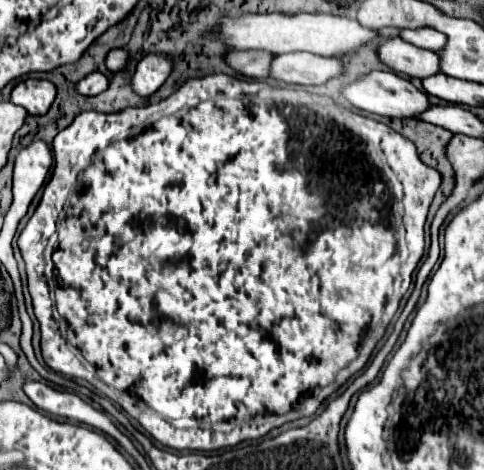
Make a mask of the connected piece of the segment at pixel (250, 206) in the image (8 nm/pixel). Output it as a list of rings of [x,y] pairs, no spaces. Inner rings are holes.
[[[208,75],[188,79],[178,91],[156,105],[132,107],[110,115],[96,111],[78,115],[54,137],[52,179],[46,183],[34,215],[18,237],[18,247],[26,263],[34,315],[40,321],[42,357],[46,365],[66,377],[83,379],[97,393],[118,403],[156,441],[170,449],[214,451],[246,439],[264,437],[270,429],[280,427],[286,421],[308,417],[292,413],[304,411],[312,403],[316,403],[318,409],[332,391],[344,385],[367,364],[376,343],[386,331],[386,325],[394,317],[402,295],[408,291],[416,263],[424,253],[424,223],[432,197],[440,187],[440,173],[424,163],[420,165],[414,143],[383,123],[338,107],[328,97],[306,95],[304,91],[304,95],[288,99],[288,95],[280,95],[280,91],[276,91],[276,95],[272,95],[272,107],[268,107],[268,95],[272,95],[272,91],[268,91],[268,85],[262,81]],[[382,203],[390,205],[392,227],[386,215],[382,215]],[[393,229],[398,229],[400,237],[404,237],[406,253],[402,257],[396,251]],[[48,239],[54,246],[53,253],[58,249],[54,253],[54,279],[58,283],[54,294],[50,294],[44,275],[44,249]],[[116,283],[120,283],[120,303],[116,303]]]

